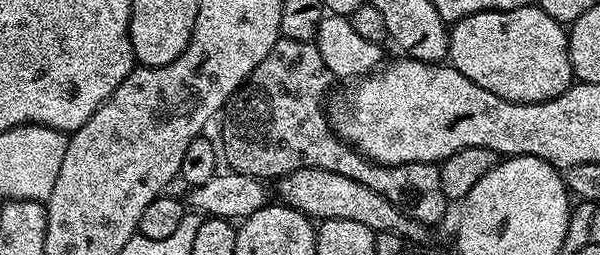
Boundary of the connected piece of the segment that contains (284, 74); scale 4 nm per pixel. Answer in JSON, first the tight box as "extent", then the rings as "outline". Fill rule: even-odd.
{"extent":[218,36,450,227],"outline":[[[281,36],[274,48],[270,48],[270,56],[266,56],[266,60],[262,60],[262,64],[254,68],[252,75],[233,92],[224,105],[222,117],[219,119],[221,122],[218,146],[227,169],[261,180],[279,180],[285,174],[302,168],[338,172],[338,176],[350,176],[350,180],[358,180],[358,184],[374,188],[378,196],[386,196],[386,200],[390,200],[394,208],[418,220],[423,226],[435,227],[435,222],[440,222],[447,216],[450,206],[446,192],[442,192],[439,165],[434,162],[407,162],[397,166],[382,166],[365,158],[356,151],[355,146],[349,146],[332,128],[326,113],[326,102],[324,106],[324,93],[328,90],[328,82],[330,83],[330,78],[326,60],[322,60],[322,52],[315,41],[299,42]]]}

